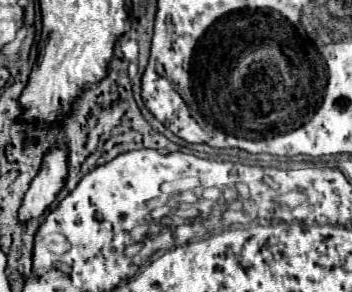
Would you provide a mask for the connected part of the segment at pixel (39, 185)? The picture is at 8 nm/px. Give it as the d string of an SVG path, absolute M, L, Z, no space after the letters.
M50 150L44 156L40 172L30 182L30 188L24 194L22 206L18 210L18 222L26 224L26 220L40 218L44 210L54 202L64 180L66 180L66 152Z

